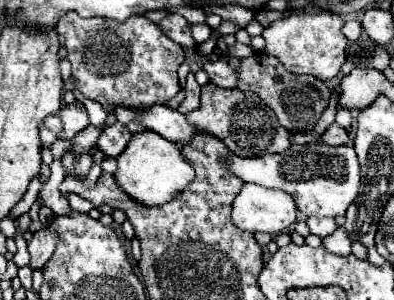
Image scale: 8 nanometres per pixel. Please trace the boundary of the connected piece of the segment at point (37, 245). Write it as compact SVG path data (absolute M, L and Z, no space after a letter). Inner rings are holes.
M42 226L38 232L34 232L34 238L28 242L30 252L30 266L42 268L58 244L58 232L54 232L48 226Z

